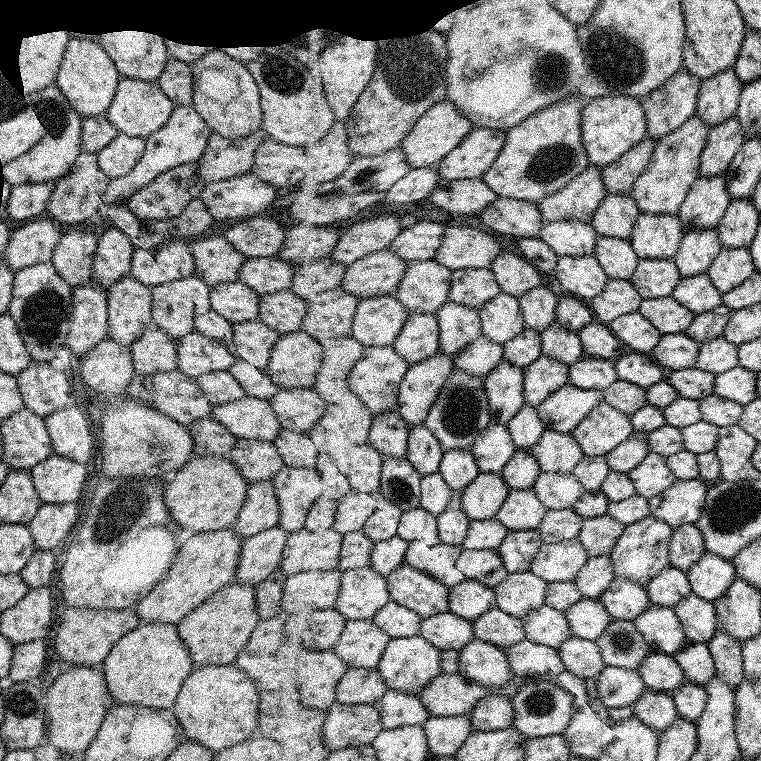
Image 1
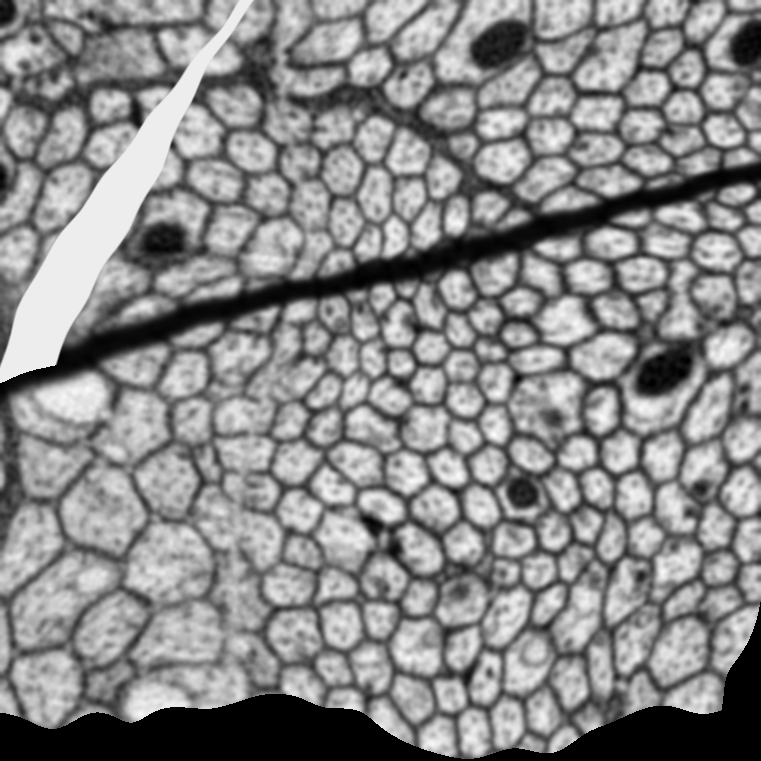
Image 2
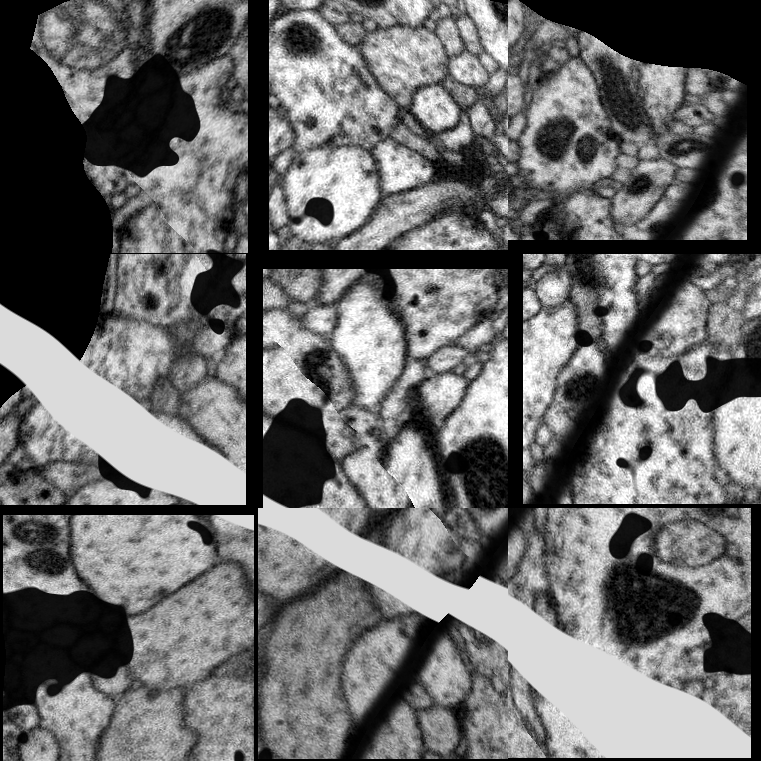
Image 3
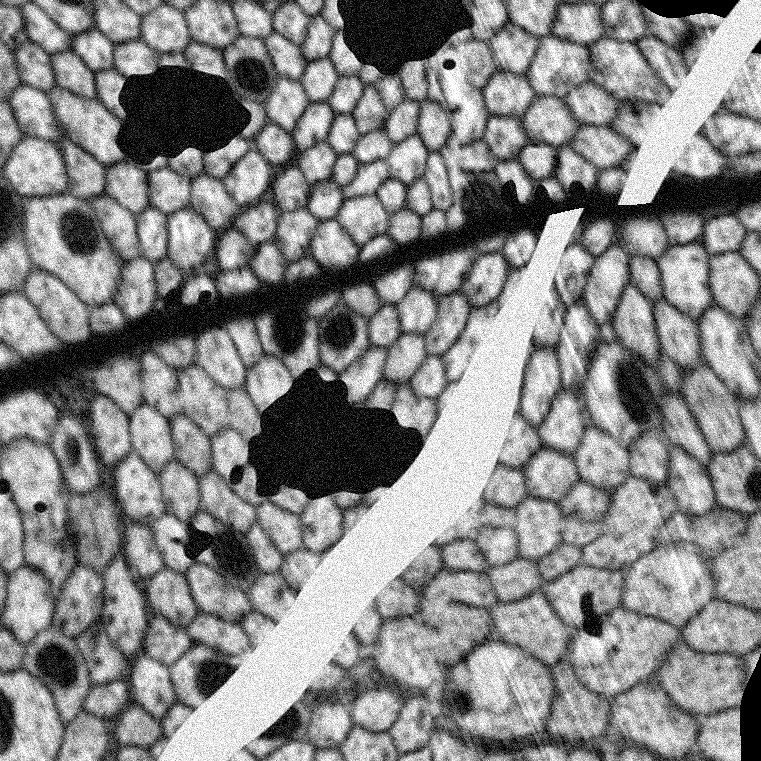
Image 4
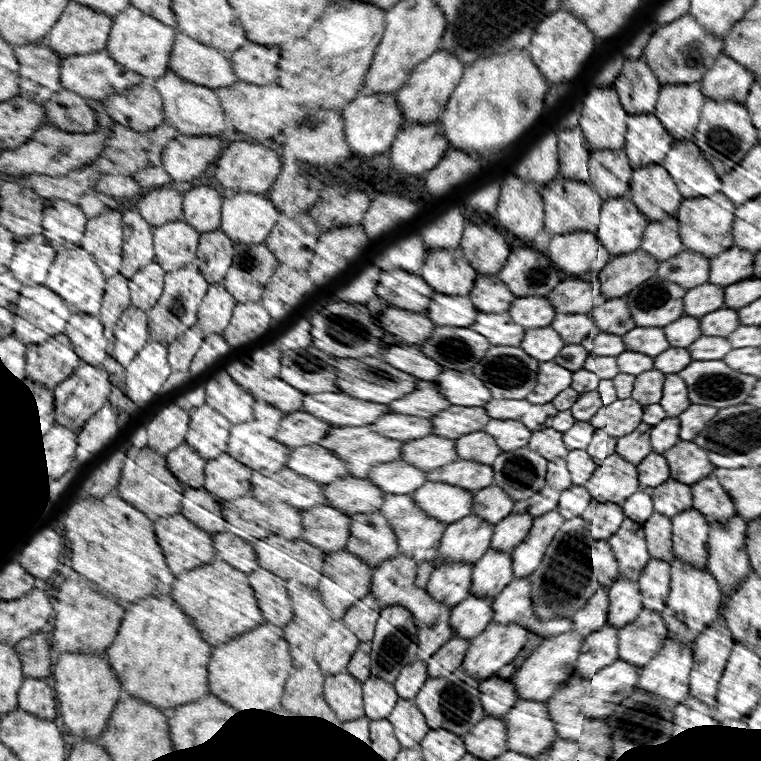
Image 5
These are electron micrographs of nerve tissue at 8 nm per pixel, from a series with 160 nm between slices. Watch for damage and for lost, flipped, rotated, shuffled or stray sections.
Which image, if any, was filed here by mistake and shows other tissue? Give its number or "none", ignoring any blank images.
3

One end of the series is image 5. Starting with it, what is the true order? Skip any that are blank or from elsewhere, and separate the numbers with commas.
5, 4, 2, 1

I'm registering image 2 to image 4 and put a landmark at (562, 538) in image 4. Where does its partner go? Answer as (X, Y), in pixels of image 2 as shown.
(228, 473)

